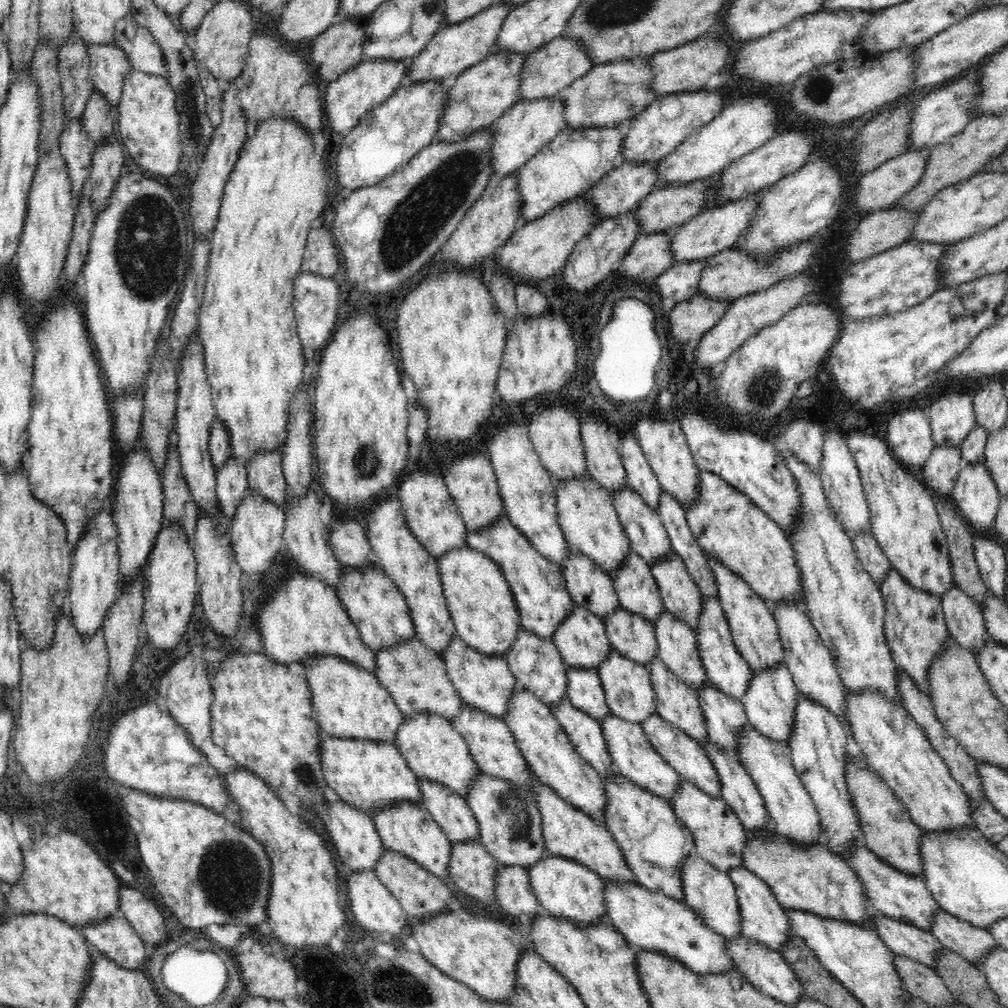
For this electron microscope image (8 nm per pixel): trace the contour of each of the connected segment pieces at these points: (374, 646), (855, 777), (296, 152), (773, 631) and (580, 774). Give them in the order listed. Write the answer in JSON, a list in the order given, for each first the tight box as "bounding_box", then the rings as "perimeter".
[{"bounding_box":[334,566,416,651],"perimeter":[[[380,566],[366,568],[342,568],[342,579],[334,588],[350,619],[356,623],[362,641],[373,651],[392,648],[398,642],[416,638],[416,627],[404,594]]]},{"bounding_box":[846,751,924,877],"perimeter":[[[851,751],[846,754],[846,772],[848,791],[859,814],[865,846],[890,866],[906,874],[923,877],[924,865],[921,854],[923,830],[911,820],[899,798],[870,769],[868,762],[861,759],[860,753]]]},{"bounding_box":[198,117,326,465],"perimeter":[[[272,117],[264,120],[260,126],[256,126],[251,131],[251,135],[240,148],[240,158],[224,186],[222,194],[222,206],[218,214],[218,222],[210,240],[211,249],[209,252],[208,268],[206,270],[206,282],[204,286],[204,302],[200,310],[198,336],[202,342],[204,363],[206,363],[206,375],[211,386],[211,397],[216,411],[216,416],[222,421],[223,427],[230,435],[230,445],[232,445],[233,456],[242,464],[246,465],[258,452],[274,452],[285,448],[285,443],[289,434],[288,431],[288,404],[294,398],[294,394],[304,386],[304,367],[306,360],[302,353],[302,342],[297,330],[297,321],[293,308],[293,284],[296,276],[301,271],[303,264],[303,254],[306,250],[307,236],[310,232],[310,222],[320,216],[326,204],[326,174],[324,161],[316,156],[316,148],[311,136],[305,128],[295,120],[289,118]]]},{"bounding_box":[706,554,785,670],"perimeter":[[[706,554],[708,565],[712,567],[712,573],[716,577],[718,586],[718,600],[724,609],[724,614],[730,625],[732,639],[738,652],[752,670],[774,670],[778,664],[785,664],[784,651],[782,651],[782,641],[778,633],[778,625],[774,619],[770,604],[760,595],[756,595],[750,586],[741,578],[734,574],[727,566],[718,562],[715,558]]]},{"bounding_box":[504,686,607,823],"perimeter":[[[514,686],[512,698],[508,702],[508,714],[504,716],[516,745],[524,755],[526,764],[530,765],[540,783],[551,787],[556,795],[564,798],[565,802],[590,815],[592,819],[605,823],[605,803],[607,793],[605,782],[600,774],[588,764],[574,748],[568,739],[558,719],[552,715],[550,707],[536,698],[529,690],[518,690]]]}]

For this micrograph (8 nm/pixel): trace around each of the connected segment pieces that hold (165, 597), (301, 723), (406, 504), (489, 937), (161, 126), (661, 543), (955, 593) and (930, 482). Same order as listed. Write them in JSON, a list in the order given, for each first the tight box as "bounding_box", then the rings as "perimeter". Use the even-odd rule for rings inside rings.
[{"bounding_box":[142,524,198,652],"perimeter":[[[163,524],[142,570],[145,585],[143,621],[146,623],[147,638],[160,650],[172,652],[188,630],[198,593],[196,557],[185,532],[179,526]]]},{"bounding_box":[210,653,342,816],"perimeter":[[[262,653],[244,655],[226,654],[221,658],[221,668],[212,675],[214,698],[210,704],[210,732],[214,744],[225,750],[228,756],[236,760],[240,767],[245,767],[256,777],[265,780],[277,790],[284,787],[288,792],[294,792],[304,798],[304,805],[313,807],[324,816],[324,807],[334,805],[342,798],[328,787],[328,782],[322,772],[320,761],[320,727],[314,719],[312,707],[312,689],[303,677],[297,676],[284,664],[270,661]]]},{"bounding_box":[396,470,468,558],"perimeter":[[[412,470],[396,487],[402,503],[405,521],[418,542],[435,558],[444,556],[454,548],[468,546],[466,522],[457,509],[442,475],[432,471]]]},{"bounding_box":[409,910,531,1002],"perimeter":[[[466,910],[448,911],[411,924],[409,935],[418,942],[421,955],[482,998],[492,1002],[515,1002],[516,962],[520,952],[531,946],[530,940],[520,934],[514,938],[512,930],[496,920],[476,920],[476,916]]]},{"bounding_box":[118,71,182,176],"perimeter":[[[130,71],[123,82],[118,104],[118,132],[125,152],[138,164],[142,172],[148,170],[160,176],[172,176],[178,170],[182,156],[179,112],[175,92],[166,77]]]},{"bounding_box":[612,486,675,564],"perimeter":[[[628,486],[612,495],[620,523],[630,539],[631,551],[649,564],[675,554],[660,518],[638,492]]]},{"bounding_box":[940,584,990,653],"perimeter":[[[956,584],[940,599],[951,638],[973,653],[976,648],[982,648],[990,636],[979,604]]]},{"bounding_box":[918,447,962,496],"perimeter":[[[936,447],[930,452],[926,464],[918,475],[932,493],[948,496],[952,494],[962,465],[960,447]]]}]

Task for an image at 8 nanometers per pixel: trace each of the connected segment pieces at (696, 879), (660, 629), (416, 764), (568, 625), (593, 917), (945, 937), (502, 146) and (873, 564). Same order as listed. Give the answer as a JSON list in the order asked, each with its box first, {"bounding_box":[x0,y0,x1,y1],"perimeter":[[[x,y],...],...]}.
[{"bounding_box":[680,855,742,939],"perimeter":[[[697,855],[684,860],[680,871],[682,871],[682,889],[684,889],[684,898],[680,901],[704,918],[705,924],[712,927],[716,933],[724,935],[727,939],[739,936],[742,932],[740,903],[734,881],[730,879],[728,872],[716,868]]]},{"bounding_box":[653,610,709,691],"perimeter":[[[667,610],[653,624],[662,662],[693,691],[702,688],[709,678],[700,657],[696,630]]]},{"bounding_box":[394,712,481,798],"perimeter":[[[416,712],[414,716],[404,718],[404,724],[396,732],[394,745],[398,747],[410,769],[420,779],[446,786],[452,790],[452,793],[465,798],[475,784],[475,780],[481,774],[478,763],[474,761],[474,757],[470,753],[468,743],[454,729],[450,719],[438,714]]]},{"bounding_box":[552,604,613,668],"perimeter":[[[574,604],[570,616],[558,626],[552,641],[560,651],[567,666],[594,668],[608,658],[613,650],[606,625],[599,616]]]},{"bounding_box":[528,854,607,926],"perimeter":[[[547,854],[528,870],[530,884],[539,902],[551,915],[575,925],[591,926],[600,923],[607,914],[604,899],[604,879],[574,860]]]},{"bounding_box":[930,910,1000,964],"perimeter":[[[946,910],[937,911],[935,922],[930,932],[940,940],[947,949],[963,956],[972,964],[984,962],[984,956],[992,950],[1000,948],[992,933],[984,928],[978,928],[957,917],[951,916]]]},{"bounding_box":[491,98,567,184],"perimeter":[[[536,98],[536,100],[518,99],[516,104],[492,124],[493,141],[491,146],[491,184],[500,178],[516,173],[527,162],[542,150],[544,145],[552,142],[560,131],[567,126],[565,121],[563,100],[557,98]]]},{"bounding_box":[850,531,893,586],"perimeter":[[[870,531],[854,534],[850,538],[854,543],[855,553],[861,560],[864,570],[870,575],[873,582],[880,586],[893,566],[888,557],[882,552],[878,541]]]}]

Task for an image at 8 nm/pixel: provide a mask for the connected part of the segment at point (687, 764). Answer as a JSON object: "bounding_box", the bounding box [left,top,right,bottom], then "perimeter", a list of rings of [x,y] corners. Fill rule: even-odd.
{"bounding_box":[640,712,723,798],"perimeter":[[[657,712],[640,725],[642,725],[648,741],[654,745],[656,751],[662,755],[668,765],[678,771],[682,779],[688,780],[710,797],[723,798],[718,771],[712,765],[710,755],[706,753],[706,749],[700,745],[699,741],[690,738],[683,730],[680,730],[671,722],[665,721]]]}

